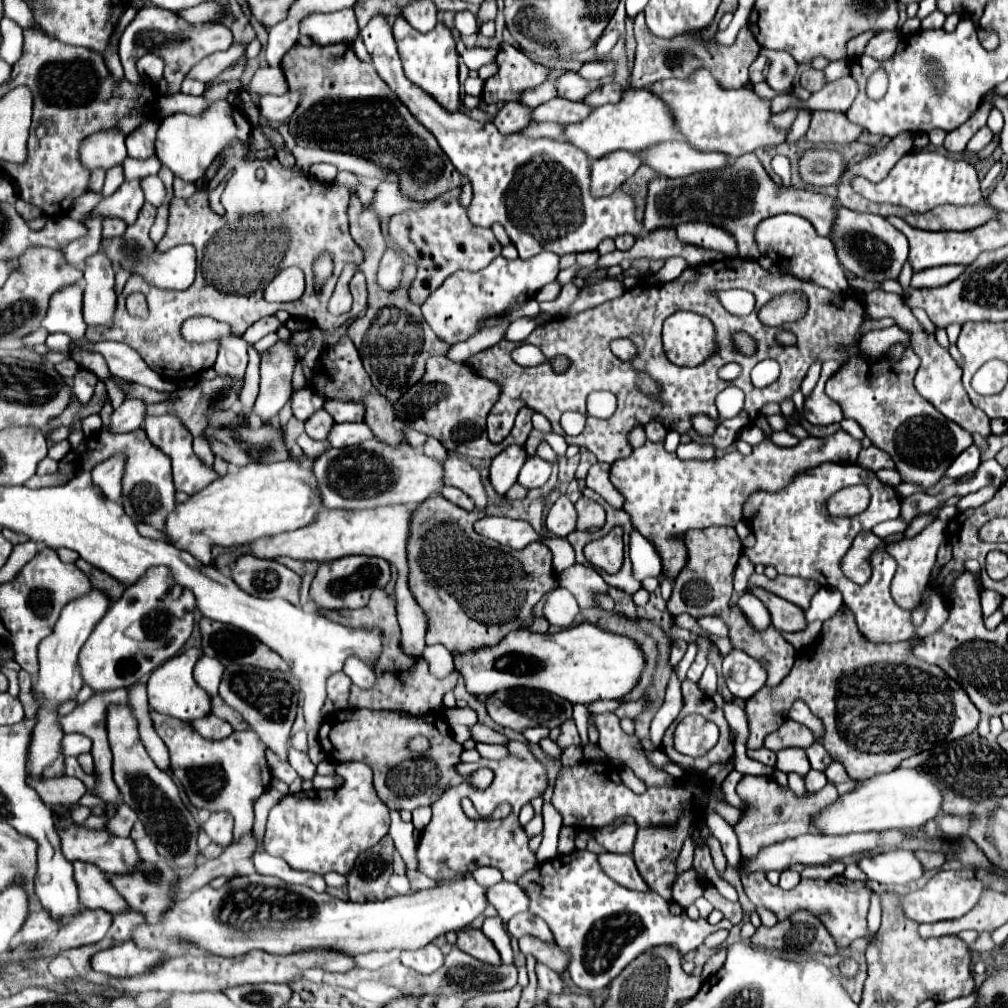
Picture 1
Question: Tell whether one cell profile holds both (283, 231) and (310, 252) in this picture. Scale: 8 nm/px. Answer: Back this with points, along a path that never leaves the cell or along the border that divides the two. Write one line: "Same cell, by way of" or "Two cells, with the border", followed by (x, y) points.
Same cell, by way of (301, 234)

